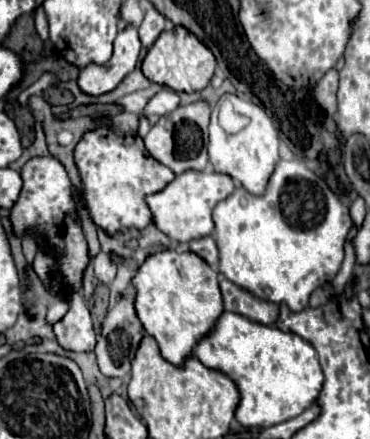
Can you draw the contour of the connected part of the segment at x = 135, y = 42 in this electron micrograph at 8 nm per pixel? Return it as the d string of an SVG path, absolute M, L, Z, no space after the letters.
M129 25L125 31L117 35L113 45L115 51L111 61L107 61L105 65L87 65L85 69L81 69L77 85L85 95L99 97L111 93L127 77L127 73L135 69L141 51L137 29Z

